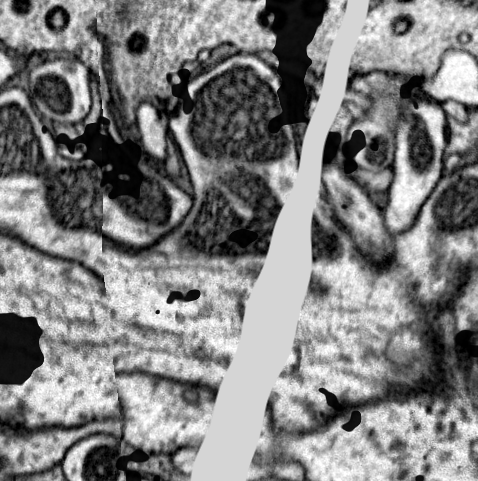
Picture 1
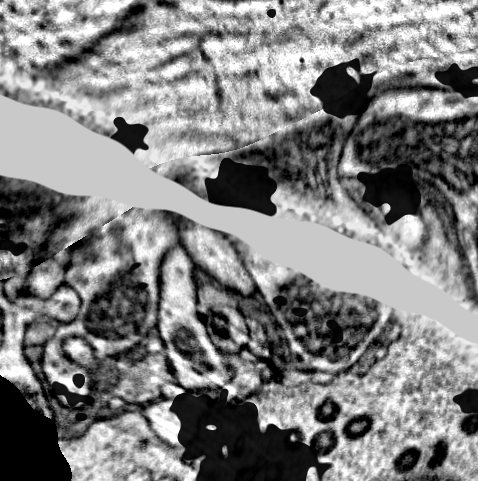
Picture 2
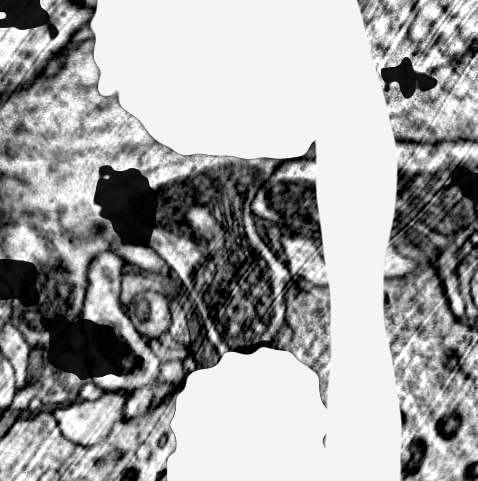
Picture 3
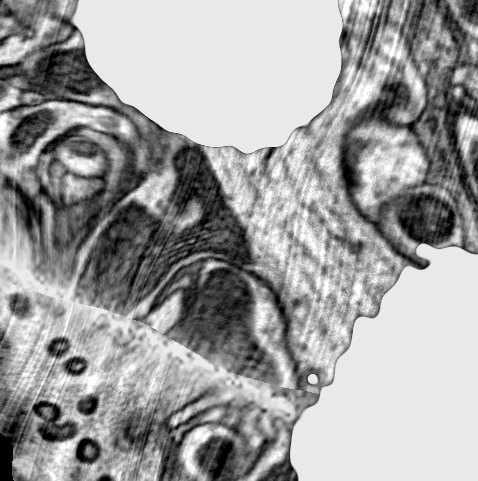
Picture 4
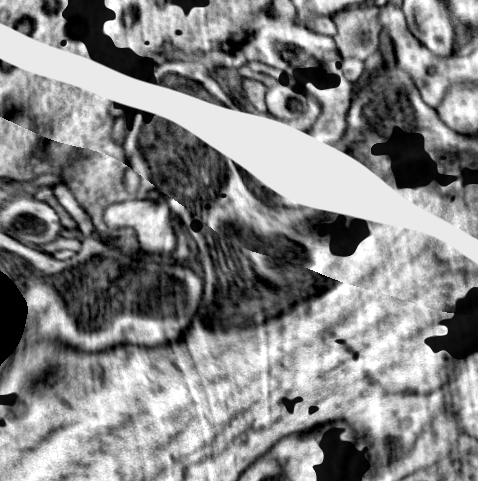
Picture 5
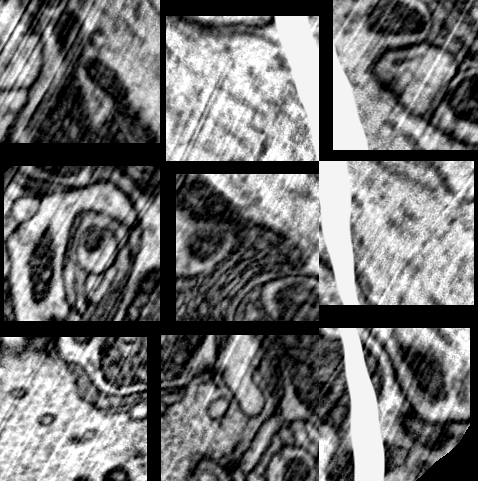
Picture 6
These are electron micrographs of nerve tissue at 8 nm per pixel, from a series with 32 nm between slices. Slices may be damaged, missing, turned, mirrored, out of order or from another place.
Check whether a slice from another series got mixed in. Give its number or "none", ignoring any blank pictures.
none

